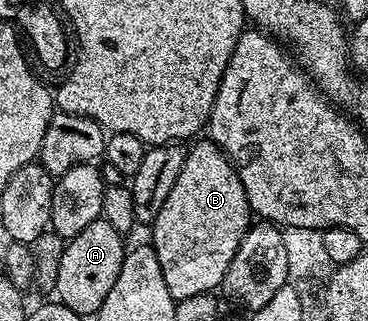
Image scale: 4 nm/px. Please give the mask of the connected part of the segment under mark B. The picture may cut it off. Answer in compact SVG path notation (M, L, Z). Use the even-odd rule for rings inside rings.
M209 140L197 142L193 143L194 147L191 145L187 149L184 168L180 168L180 176L176 176L176 184L172 184L172 192L168 192L164 208L160 208L152 223L152 245L160 260L160 268L164 271L164 284L168 284L168 292L172 292L176 300L217 291L240 242L252 225L248 196L244 192L244 184L240 184L240 176L233 162L216 143Z

